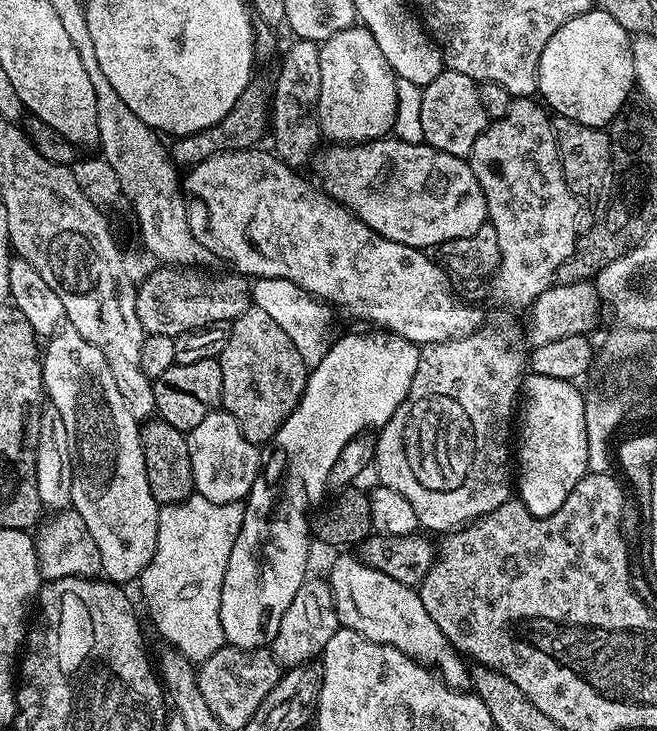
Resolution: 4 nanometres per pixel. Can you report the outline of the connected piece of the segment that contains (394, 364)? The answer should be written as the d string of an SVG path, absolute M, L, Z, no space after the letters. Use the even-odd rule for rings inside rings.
M383 330L368 331L372 332L352 332L349 336L342 337L341 340L335 341L333 339L329 343L328 353L325 354L325 357L322 358L316 368L309 371L308 381L306 382L304 393L298 402L298 406L289 414L286 422L282 422L282 426L272 435L272 439L266 445L266 451L262 456L263 463L260 465L260 473L244 504L242 526L238 530L238 538L234 538L234 550L230 550L230 562L226 562L226 574L222 578L220 621L222 622L225 641L231 647L255 650L257 648L268 648L274 642L274 638L282 626L282 618L286 614L286 609L290 607L290 602L294 602L294 594L298 594L298 590L303 586L306 577L309 575L308 536L310 540L310 520L308 524L308 511L311 510L312 504L318 503L323 498L324 492L326 493L330 466L334 466L334 461L338 458L338 454L342 454L342 446L346 446L346 442L350 442L355 436L368 434L373 430L379 430L383 428L386 422L390 422L390 418L398 410L398 406L402 406L406 394L410 394L410 382L414 382L414 374L418 370L421 345L410 342L393 332Z

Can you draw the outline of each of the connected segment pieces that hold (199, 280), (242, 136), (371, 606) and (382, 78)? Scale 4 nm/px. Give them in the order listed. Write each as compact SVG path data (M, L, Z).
M156 266L156 269L144 281L139 281L136 289L136 309L138 322L142 322L142 330L150 336L166 334L177 337L190 330L220 326L225 322L234 321L242 314L246 314L248 308L253 307L252 284L249 277L239 274L215 276L208 271L212 270L201 270L199 267Z
M259 80L248 84L246 90L238 96L237 102L231 107L230 113L221 122L206 130L194 134L177 137L170 146L173 163L188 168L193 164L201 164L206 158L217 156L222 152L240 151L259 145L261 138L267 135L270 124L271 93L268 86Z
M359 555L337 556L340 557L333 562L332 569L326 573L326 579L332 591L340 627L354 630L375 644L394 646L419 664L431 666L451 688L467 689L470 684L469 665L446 638L446 634L438 630L438 622L434 622L426 606L422 606L419 591L402 582L394 582L394 578L382 574L382 570L370 566Z
M363 26L344 28L329 40L320 44L320 65L322 66L322 94L316 104L320 112L320 130L325 137L333 136L333 141L341 145L363 144L365 141L387 137L392 132L392 123L396 113L397 78L390 62L378 50L374 34Z

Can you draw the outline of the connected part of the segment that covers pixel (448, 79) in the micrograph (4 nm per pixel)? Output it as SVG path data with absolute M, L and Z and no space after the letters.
M444 71L422 90L423 143L446 154L471 157L474 142L484 133L490 119L482 106L478 84L466 74Z

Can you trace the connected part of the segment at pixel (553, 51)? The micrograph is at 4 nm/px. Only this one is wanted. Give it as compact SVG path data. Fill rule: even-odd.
M591 10L572 18L542 50L537 93L556 116L565 116L582 126L607 129L635 88L632 36L608 12Z

